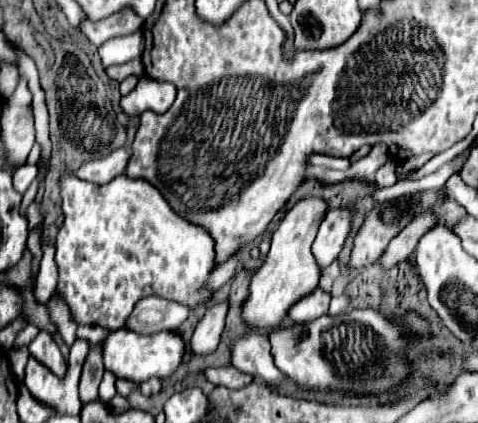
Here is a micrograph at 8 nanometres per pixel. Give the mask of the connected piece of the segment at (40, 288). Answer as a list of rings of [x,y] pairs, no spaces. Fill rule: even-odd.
[[[41,237],[41,249],[43,249],[43,265],[41,265],[41,275],[37,275],[35,281],[35,301],[45,305],[57,285],[57,267],[53,259],[55,247],[49,241],[43,241],[43,237]]]

